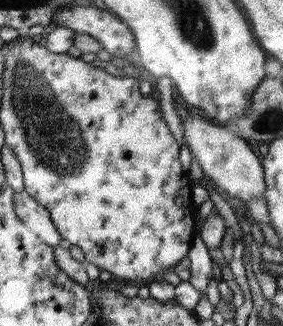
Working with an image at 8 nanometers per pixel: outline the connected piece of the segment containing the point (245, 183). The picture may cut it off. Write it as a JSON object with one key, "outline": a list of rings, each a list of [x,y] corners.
{"outline":[[[205,116],[188,117],[182,124],[185,134],[182,146],[186,146],[189,153],[197,158],[206,178],[211,178],[217,187],[221,187],[229,196],[240,198],[246,203],[252,198],[265,198],[266,184],[262,159],[259,160],[253,153],[245,139],[228,125],[213,125]]]}

